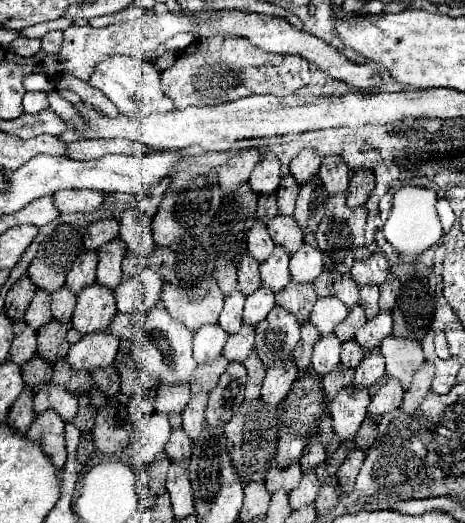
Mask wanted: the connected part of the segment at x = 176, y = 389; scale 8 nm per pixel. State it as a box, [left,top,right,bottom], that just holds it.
[154,384,190,416]

